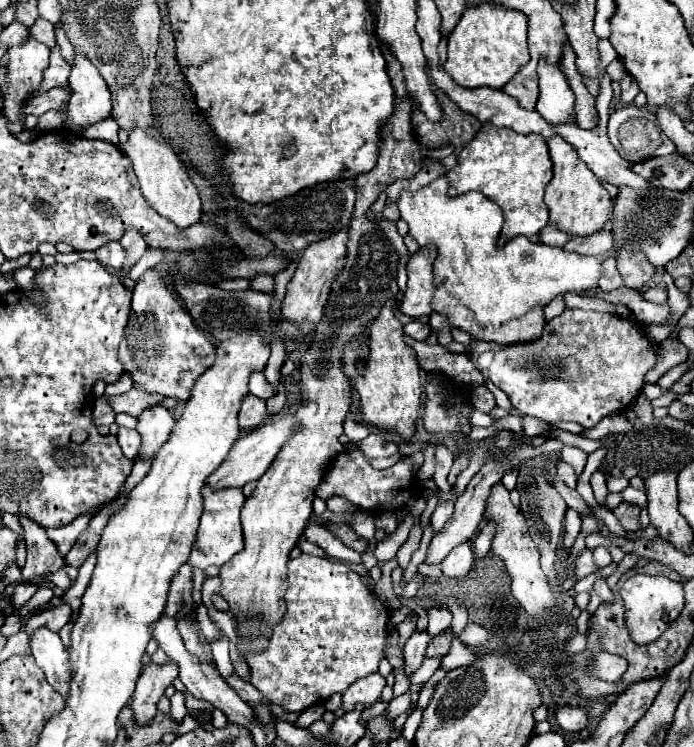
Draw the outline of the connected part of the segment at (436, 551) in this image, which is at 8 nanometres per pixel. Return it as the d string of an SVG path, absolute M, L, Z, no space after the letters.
M548 438L543 445L538 447L530 447L530 445L520 445L520 447L516 447L514 453L512 453L508 459L504 459L504 461L496 459L496 461L486 463L486 465L472 477L472 481L468 483L466 491L464 491L464 493L458 497L458 501L454 503L454 515L452 515L452 519L446 523L446 527L444 527L438 535L434 535L434 539L432 539L430 547L428 547L426 563L442 563L442 559L444 559L456 545L460 545L460 543L464 543L464 541L470 541L470 539L476 535L478 523L480 523L482 513L484 513L484 509L486 509L486 499L488 499L488 495L490 495L490 489L492 489L494 483L498 483L498 481L502 479L502 475L504 475L510 467L516 467L518 461L524 461L524 459L530 459L530 457L546 457L552 453L559 453L563 447L564 444L560 440Z

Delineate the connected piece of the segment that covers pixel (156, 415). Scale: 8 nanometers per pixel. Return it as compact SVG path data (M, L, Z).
M154 405L146 409L138 417L138 427L136 427L136 431L142 435L142 449L138 459L150 457L152 453L156 453L162 447L162 443L166 443L166 439L170 437L174 423L176 421L166 407Z

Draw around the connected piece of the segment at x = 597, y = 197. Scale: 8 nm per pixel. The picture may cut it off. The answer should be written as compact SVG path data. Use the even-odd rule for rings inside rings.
M550 137L546 143L550 147L550 159L554 163L554 177L548 183L544 195L544 203L550 209L550 221L554 221L570 235L590 235L594 231L600 231L612 217L612 201L608 191L578 157L574 147L570 147L562 137Z

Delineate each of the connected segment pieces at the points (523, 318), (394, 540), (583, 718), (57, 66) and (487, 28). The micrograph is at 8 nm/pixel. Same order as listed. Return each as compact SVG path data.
M440 175L430 185L418 191L402 191L396 205L400 209L400 217L410 227L410 237L414 237L420 247L436 247L438 257L434 261L434 273L438 289L434 295L434 311L446 313L450 327L458 327L482 341L494 341L500 345L532 341L542 335L546 323L542 309L548 301L552 301L556 295L580 295L588 289L598 287L598 281L602 277L602 263L610 257L610 253L600 253L594 257L578 255L568 253L564 249L548 247L544 243L532 243L526 237L514 237L504 247L498 247L498 235L504 225L501 208L490 199L486 199L482 193L450 197L446 191L448 177Z
M409 512L408 515L404 517L404 521L398 525L396 533L394 533L394 535L388 535L384 541L380 541L380 543L374 547L372 553L374 553L374 557L378 559L378 563L384 563L384 561L390 561L390 559L396 557L400 545L408 539L410 529L414 527L414 517L416 517L416 515Z
M554 707L554 715L564 731L582 731L588 725L588 715L580 707Z
M54 45L52 53L50 53L50 67L44 71L44 79L40 83L40 89L34 95L42 95L52 87L66 85L68 75L70 75L70 63L60 55L60 47Z
M480 3L476 9L464 9L462 19L448 37L446 73L460 87L492 87L502 89L522 65L530 61L526 41L526 15L492 3Z

